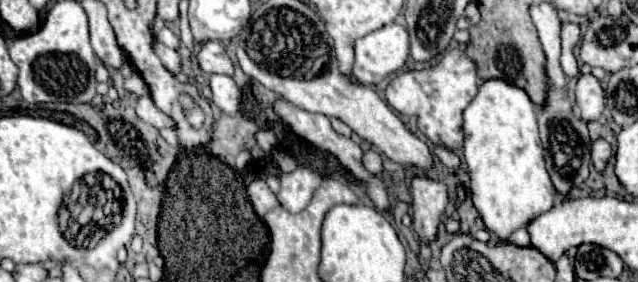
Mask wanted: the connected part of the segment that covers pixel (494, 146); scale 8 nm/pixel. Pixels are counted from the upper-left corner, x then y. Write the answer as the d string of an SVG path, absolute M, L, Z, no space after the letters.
M487 80L479 86L479 92L475 100L467 106L463 112L465 118L465 162L469 168L469 196L473 200L475 210L479 212L485 228L493 234L497 234L503 240L509 240L509 236L525 228L533 218L547 212L553 206L553 184L546 169L544 150L539 140L537 130L537 116L535 116L535 104L529 100L529 96L503 80Z

